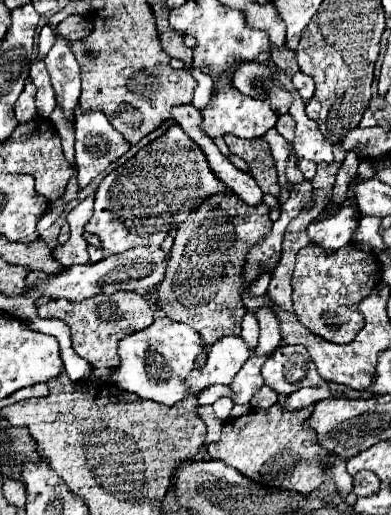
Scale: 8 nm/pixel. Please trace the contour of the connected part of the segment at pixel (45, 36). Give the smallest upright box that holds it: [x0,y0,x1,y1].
[38,26,54,54]

